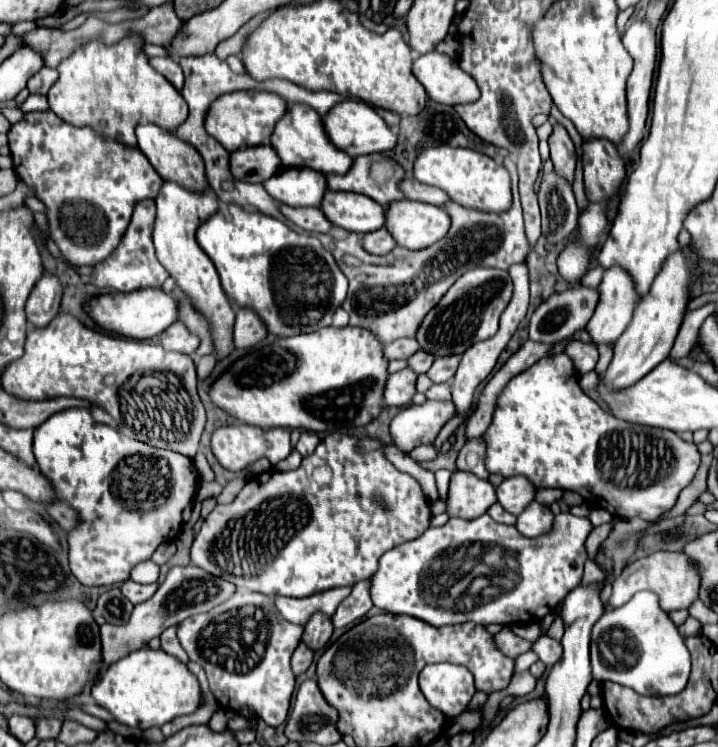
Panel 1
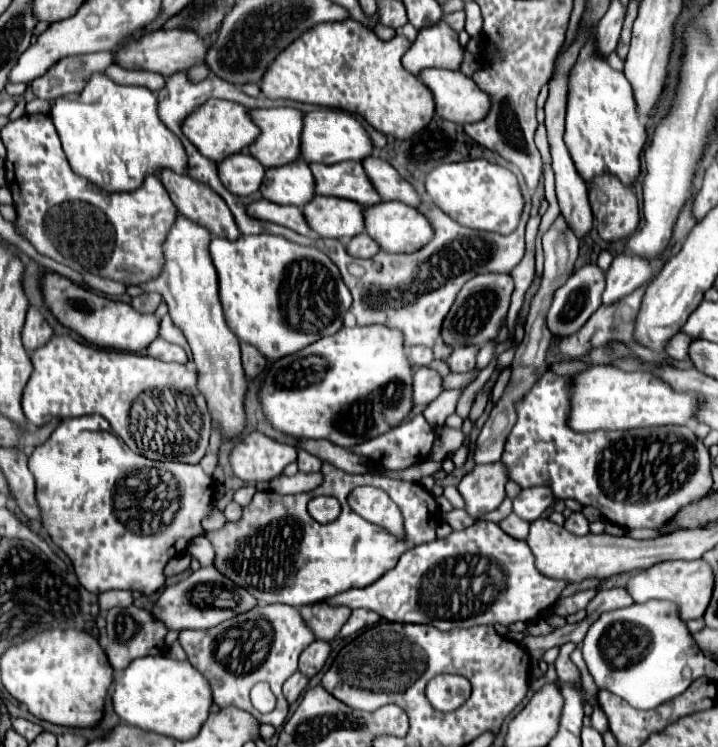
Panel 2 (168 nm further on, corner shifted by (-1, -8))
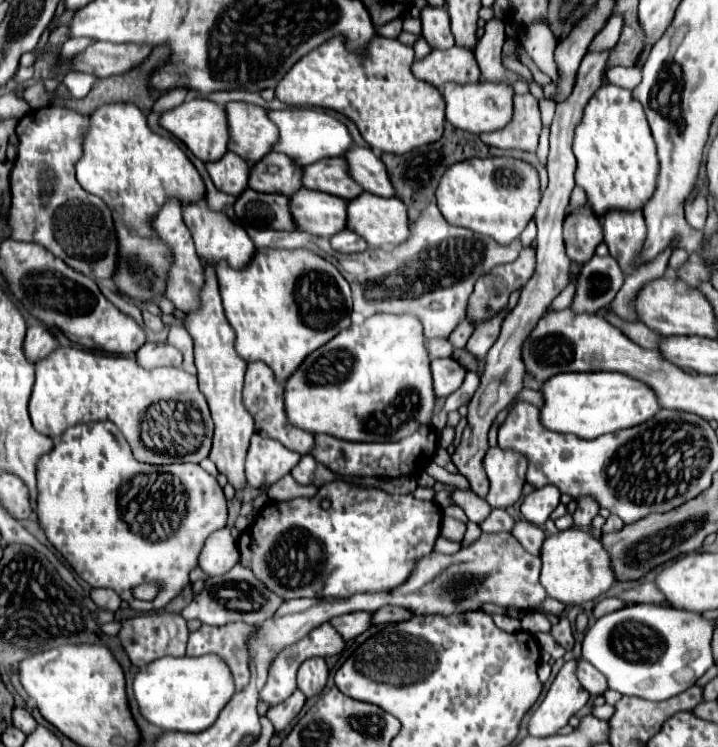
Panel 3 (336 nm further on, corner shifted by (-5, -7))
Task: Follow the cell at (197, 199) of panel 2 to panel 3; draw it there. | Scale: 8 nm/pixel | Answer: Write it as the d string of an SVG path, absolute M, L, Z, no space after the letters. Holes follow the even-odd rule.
M204 203L184 205L182 213L184 213L184 223L186 223L186 227L192 233L192 239L194 239L194 245L196 245L196 253L198 253L198 257L204 263L216 265L218 261L226 261L234 269L242 269L242 267L246 267L250 263L250 259L256 253L254 243L250 241L246 231L240 225L236 225L234 221L230 221L224 213L214 213Z

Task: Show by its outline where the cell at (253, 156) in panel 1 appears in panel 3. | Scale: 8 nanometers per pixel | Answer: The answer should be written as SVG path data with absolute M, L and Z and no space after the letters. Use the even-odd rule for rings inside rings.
M228 151L222 159L214 163L206 163L206 169L218 191L238 197L248 187L250 165L236 153Z

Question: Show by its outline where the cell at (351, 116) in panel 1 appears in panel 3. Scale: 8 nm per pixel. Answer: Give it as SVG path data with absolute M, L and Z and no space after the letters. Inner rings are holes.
M286 109L286 111L268 111L268 119L278 127L278 143L274 145L276 153L288 155L294 163L306 167L314 161L326 157L340 157L346 149L352 147L348 129L328 113L316 109Z

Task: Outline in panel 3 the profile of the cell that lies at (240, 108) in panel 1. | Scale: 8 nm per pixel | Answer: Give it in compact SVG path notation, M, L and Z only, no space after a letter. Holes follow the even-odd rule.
M194 97L174 109L164 111L160 115L160 127L164 127L168 133L172 133L176 139L180 139L192 151L192 155L204 163L218 161L226 153L226 141L228 141L226 113L224 113L222 105L216 105L208 99Z

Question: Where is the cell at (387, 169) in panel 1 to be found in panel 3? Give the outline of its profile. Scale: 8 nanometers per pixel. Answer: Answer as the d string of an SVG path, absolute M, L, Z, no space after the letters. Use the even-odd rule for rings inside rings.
M330 157L316 161L302 169L302 187L324 191L346 201L358 197L362 187L348 177L348 167L342 157Z

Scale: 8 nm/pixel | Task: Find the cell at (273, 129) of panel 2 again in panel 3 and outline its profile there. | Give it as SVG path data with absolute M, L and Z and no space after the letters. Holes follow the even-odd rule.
M226 103L228 121L228 151L246 157L246 161L260 161L278 141L276 125L266 117L266 109L252 103Z

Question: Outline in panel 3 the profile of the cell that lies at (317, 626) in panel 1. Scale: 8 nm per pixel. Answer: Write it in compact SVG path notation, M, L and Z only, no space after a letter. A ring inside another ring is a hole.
M322 657L308 659L298 669L298 689L306 697L316 697L326 687L328 681L328 667Z

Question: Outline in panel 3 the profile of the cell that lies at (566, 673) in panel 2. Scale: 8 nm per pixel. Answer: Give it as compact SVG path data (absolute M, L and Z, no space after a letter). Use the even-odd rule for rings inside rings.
M580 661L578 663L578 671L576 671L576 675L578 675L578 681L582 683L582 687L590 693L590 695L602 695L602 693L606 693L608 691L608 681L606 681L606 677L592 665L592 663L588 663L588 661Z

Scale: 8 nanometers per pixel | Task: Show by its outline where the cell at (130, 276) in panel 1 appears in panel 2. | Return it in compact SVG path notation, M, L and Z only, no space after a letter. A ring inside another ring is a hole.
M146 292L146 294L140 294L136 298L132 298L132 306L138 310L138 312L154 312L160 304L162 296L158 292Z

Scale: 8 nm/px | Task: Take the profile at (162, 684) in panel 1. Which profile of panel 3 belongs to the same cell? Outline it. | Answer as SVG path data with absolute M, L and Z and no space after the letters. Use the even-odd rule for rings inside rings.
M214 653L202 657L160 657L140 669L134 695L142 715L164 731L204 731L236 693L226 661Z

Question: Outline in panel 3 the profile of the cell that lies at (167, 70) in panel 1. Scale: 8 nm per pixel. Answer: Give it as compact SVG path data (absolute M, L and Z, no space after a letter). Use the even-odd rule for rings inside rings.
M70 73L70 75L64 77L62 83L66 85L66 89L70 91L72 97L84 99L84 97L88 95L88 91L92 89L94 81L96 81L96 79L90 77L90 75L86 75L86 73Z

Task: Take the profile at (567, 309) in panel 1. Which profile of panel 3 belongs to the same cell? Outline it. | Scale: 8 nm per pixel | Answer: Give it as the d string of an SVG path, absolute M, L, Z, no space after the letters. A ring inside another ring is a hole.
M594 255L582 265L582 275L578 279L572 311L576 313L596 313L598 309L610 305L622 287L624 275L614 257Z

